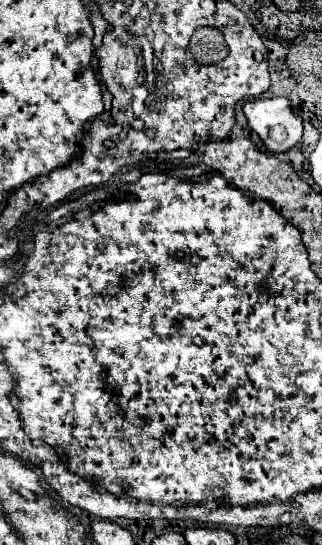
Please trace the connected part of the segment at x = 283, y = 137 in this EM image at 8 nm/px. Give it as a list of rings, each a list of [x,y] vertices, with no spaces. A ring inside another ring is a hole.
[[[287,98],[249,100],[245,102],[243,112],[249,126],[265,142],[269,152],[287,152],[301,140],[301,116],[293,110]]]

